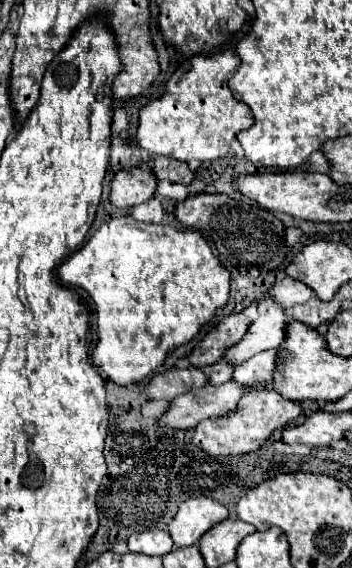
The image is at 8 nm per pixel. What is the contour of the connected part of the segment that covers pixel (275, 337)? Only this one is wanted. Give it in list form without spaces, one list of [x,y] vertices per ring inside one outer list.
[[[263,298],[259,304],[259,318],[249,326],[245,332],[245,338],[225,350],[225,360],[233,366],[245,362],[247,358],[263,352],[263,350],[275,350],[281,346],[283,328],[287,326],[285,310],[275,304],[269,298]]]

